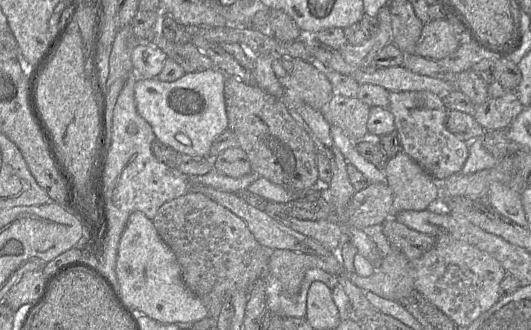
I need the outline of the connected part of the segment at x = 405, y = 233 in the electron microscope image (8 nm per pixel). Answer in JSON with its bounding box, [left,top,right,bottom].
[381,217,436,261]

